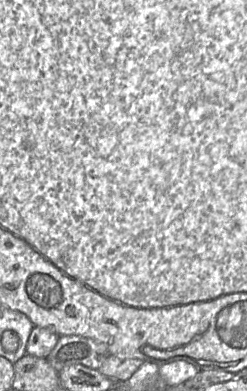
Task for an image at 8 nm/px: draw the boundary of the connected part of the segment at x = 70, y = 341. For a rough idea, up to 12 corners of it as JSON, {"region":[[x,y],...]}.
{"region":[[63,335],[46,359],[57,372],[73,364],[98,370],[108,354],[91,338]]}

